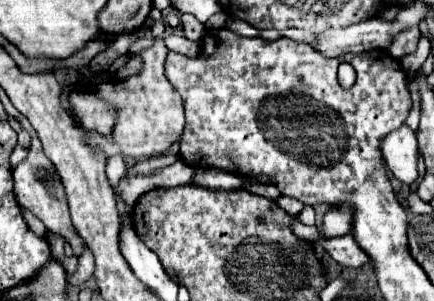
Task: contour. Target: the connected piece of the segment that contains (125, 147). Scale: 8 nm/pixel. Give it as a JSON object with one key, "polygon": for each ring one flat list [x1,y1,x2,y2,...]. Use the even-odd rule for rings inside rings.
{"polygon":[[154,38,154,44,140,52,142,68,138,74,122,78,122,80,102,80,100,84,92,86,92,92,114,104,116,108,116,124,112,128,110,136,102,136,98,132,86,130,86,142,96,152,102,152,106,158,112,158,116,154,122,154,124,158,138,160,138,158,154,158,180,140,184,130,184,108,178,92,172,88,172,84,164,76,164,60,166,60,168,48,164,44,164,38]]}

